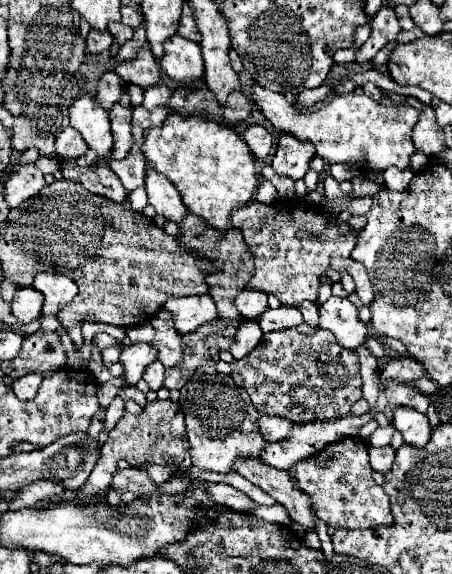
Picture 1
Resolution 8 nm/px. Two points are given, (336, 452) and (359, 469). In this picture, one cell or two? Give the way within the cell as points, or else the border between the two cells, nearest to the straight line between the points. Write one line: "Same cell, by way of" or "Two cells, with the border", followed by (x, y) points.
Same cell, by way of (345, 465)

